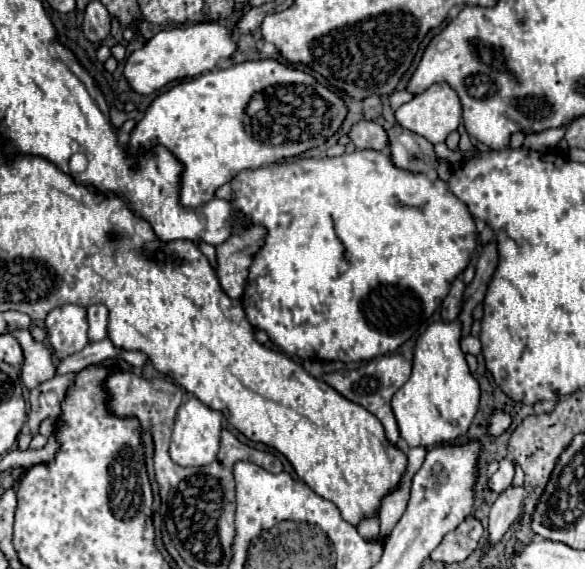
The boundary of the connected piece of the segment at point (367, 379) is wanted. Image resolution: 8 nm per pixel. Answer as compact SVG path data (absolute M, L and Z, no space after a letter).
M400 354L376 358L370 364L366 364L364 368L340 370L340 372L332 372L332 374L322 376L322 380L326 384L330 384L336 392L340 392L344 398L348 398L348 400L364 406L368 412L372 412L382 422L382 426L386 430L386 438L394 444L400 440L400 432L398 432L398 424L396 424L396 418L390 408L390 400L408 378L410 378L410 362L404 360L404 356L400 356Z

